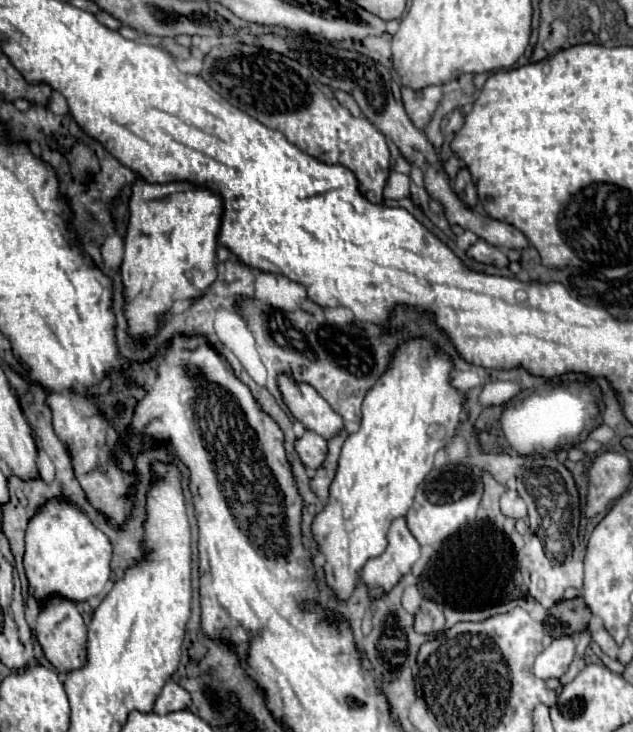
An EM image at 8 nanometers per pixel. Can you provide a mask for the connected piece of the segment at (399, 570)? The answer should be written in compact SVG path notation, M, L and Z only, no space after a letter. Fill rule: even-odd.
M395 518L387 532L387 548L381 556L371 558L363 566L363 582L371 586L371 596L393 588L405 572L413 568L419 560L421 546L415 536L409 532L405 518Z

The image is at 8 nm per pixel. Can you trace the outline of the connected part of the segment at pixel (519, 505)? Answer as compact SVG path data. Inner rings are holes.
M507 490L501 496L501 512L513 520L527 520L527 508L525 502L517 496L515 490Z

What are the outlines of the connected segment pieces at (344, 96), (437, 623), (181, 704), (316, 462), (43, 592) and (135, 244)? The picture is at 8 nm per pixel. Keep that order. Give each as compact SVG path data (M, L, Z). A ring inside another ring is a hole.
M337 90L337 92L335 92L335 98L337 98L337 102L339 102L343 108L347 108L347 110L349 110L353 116L361 116L361 110L359 110L357 102L353 100L353 96L349 96L347 92Z
M423 600L421 610L415 614L415 630L419 634L437 634L445 628L445 616L437 602Z
M169 680L161 690L153 712L155 714L169 714L169 712L175 712L175 710L185 710L189 706L191 706L189 692L185 688L181 688L179 684L175 684L173 680Z
M305 432L305 436L297 440L295 450L299 452L301 462L303 462L307 468L317 470L317 468L323 464L325 456L327 456L327 440L321 438L321 436L315 434L315 432Z
M57 498L49 502L45 512L37 512L37 516L29 522L23 564L31 594L39 606L53 596L71 602L85 602L101 596L109 588L111 542L87 520L81 510Z
M137 180L137 184L133 184L129 208L131 218L125 236L125 256L121 264L121 278L127 298L125 316L129 322L129 334L135 338L145 338L153 336L159 330L163 314L171 310L175 300L195 300L217 278L215 250L223 216L223 202L221 196L213 190L191 182L149 184L145 180Z

